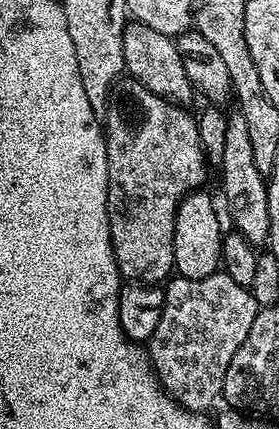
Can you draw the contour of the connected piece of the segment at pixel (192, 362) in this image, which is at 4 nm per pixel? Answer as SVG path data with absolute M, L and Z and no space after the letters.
M223 271L203 279L174 276L164 291L165 305L161 309L159 327L155 327L147 342L153 372L165 392L183 408L208 410L208 405L222 396L227 367L231 367L235 351L243 347L243 339L247 339L251 323L255 323L259 306L246 286L235 283L235 279Z

